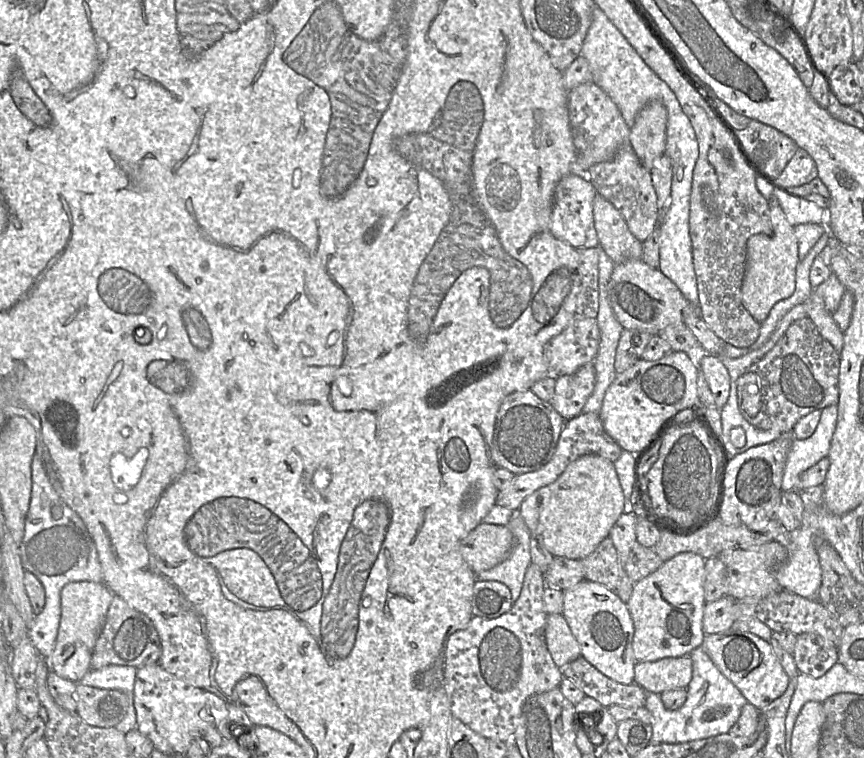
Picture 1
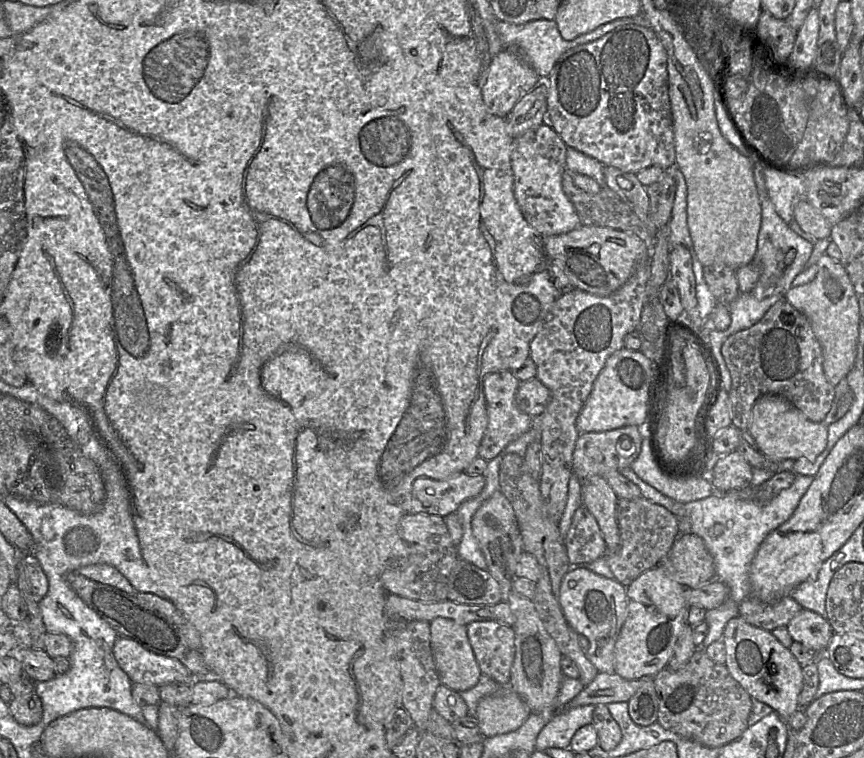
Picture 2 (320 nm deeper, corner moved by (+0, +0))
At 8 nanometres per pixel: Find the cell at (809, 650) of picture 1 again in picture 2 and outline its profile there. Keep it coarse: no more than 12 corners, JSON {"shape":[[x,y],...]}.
{"shape":[[802,608],[787,624],[795,642],[824,652],[834,631]]}

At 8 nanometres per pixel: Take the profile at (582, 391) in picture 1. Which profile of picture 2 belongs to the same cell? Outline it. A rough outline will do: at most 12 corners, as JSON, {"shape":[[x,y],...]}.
{"shape":[[537,377],[521,381],[517,407],[532,418],[541,416],[549,389]]}

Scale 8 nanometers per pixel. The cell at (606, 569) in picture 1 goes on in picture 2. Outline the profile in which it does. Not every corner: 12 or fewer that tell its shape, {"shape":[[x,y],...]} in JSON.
{"shape":[[584,505],[564,545],[571,567],[605,557],[599,525]]}

